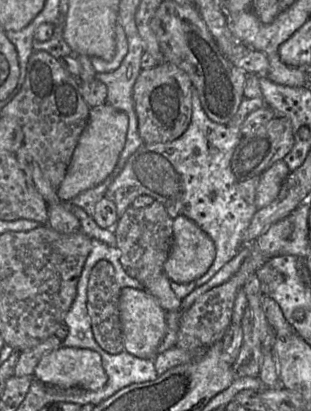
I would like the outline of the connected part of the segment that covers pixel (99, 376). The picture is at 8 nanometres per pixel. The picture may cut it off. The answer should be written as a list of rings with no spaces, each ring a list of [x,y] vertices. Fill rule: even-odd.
[[[63,346],[40,359],[34,370],[33,377],[48,386],[61,389],[75,387],[97,391],[107,383],[107,374],[102,366],[101,356],[96,351]]]

